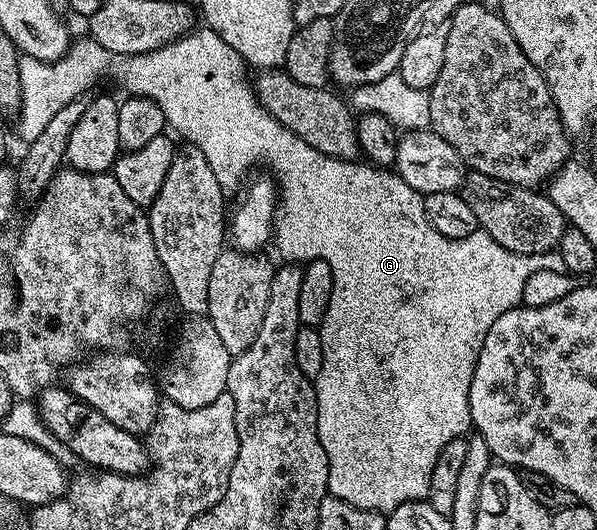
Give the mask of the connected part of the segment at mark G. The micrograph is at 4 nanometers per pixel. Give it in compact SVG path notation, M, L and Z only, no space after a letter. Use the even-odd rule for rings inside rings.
M84 37L84 39L76 38L67 48L66 55L56 63L37 61L33 57L20 54L17 114L19 114L19 135L23 141L36 139L45 130L47 122L64 105L69 105L69 101L86 96L88 94L86 91L105 75L111 75L112 81L123 90L123 93L149 97L149 101L157 101L157 105L161 105L161 113L165 113L168 128L183 143L191 143L197 149L201 149L201 153L205 153L205 161L209 161L209 169L213 169L213 177L217 177L224 192L231 193L235 190L238 192L244 182L243 174L250 167L257 166L258 163L264 163L272 171L270 174L277 184L273 247L276 247L286 258L284 260L289 263L308 263L315 259L323 259L333 274L333 291L330 293L329 306L317 329L321 337L322 349L325 352L325 361L321 365L321 373L317 373L317 377L313 381L317 401L317 433L321 437L321 445L325 445L325 457L329 461L327 490L349 505L360 507L366 511L384 513L397 509L397 505L426 500L429 493L429 477L433 477L433 465L437 465L437 453L441 453L441 449L445 449L445 445L449 445L449 441L464 438L472 430L471 414L469 413L469 385L473 381L473 369L480 359L481 346L484 344L486 334L489 333L489 325L493 325L493 321L497 321L497 317L501 317L501 313L518 307L524 302L523 290L526 289L527 282L538 271L552 271L555 275L563 275L566 272L565 262L559 254L555 251L546 251L544 255L518 255L497 245L497 241L493 241L493 237L489 237L489 233L485 233L481 229L469 233L469 237L445 237L443 233L438 233L437 229L433 228L432 223L428 221L423 196L412 187L405 187L403 179L396 172L368 165L363 161L336 159L318 152L312 145L303 141L297 133L283 127L262 106L255 111L255 107L251 107L251 103L243 103L243 107L247 107L247 111L243 111L243 119L227 119L227 123L195 123L195 119L199 119L199 115L195 115L195 111L191 111L191 107L211 107L211 103L187 103L187 83L179 83L179 47L173 47L170 44L149 53L112 55L110 51L97 45L95 39Z

